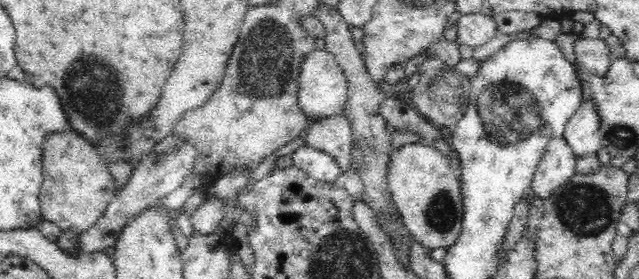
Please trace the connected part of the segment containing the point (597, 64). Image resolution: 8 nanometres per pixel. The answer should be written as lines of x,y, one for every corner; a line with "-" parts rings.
578,36
574,48
575,57
587,74
604,76
609,71
612,59
604,39

